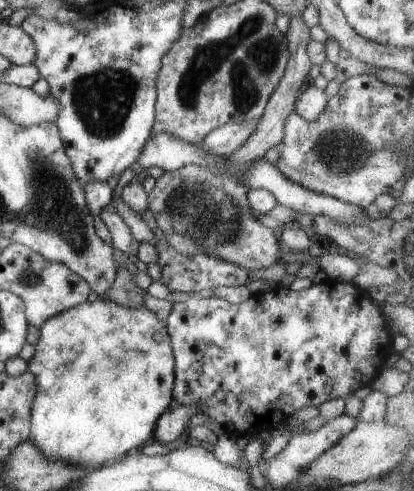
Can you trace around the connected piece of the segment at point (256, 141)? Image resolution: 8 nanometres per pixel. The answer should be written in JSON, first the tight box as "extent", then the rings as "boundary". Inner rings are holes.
{"extent":[147,16,313,272],"boundary":[[[294,16],[294,18],[290,19],[290,28],[286,35],[288,52],[290,52],[286,72],[284,72],[282,80],[278,82],[276,90],[272,92],[268,99],[260,126],[244,142],[244,146],[240,146],[240,150],[236,150],[234,154],[229,154],[226,164],[222,164],[218,168],[202,168],[201,166],[188,165],[175,171],[164,171],[162,176],[155,180],[155,186],[152,191],[147,194],[148,208],[155,215],[156,222],[160,230],[164,232],[166,241],[174,250],[178,250],[182,254],[190,255],[196,254],[197,251],[203,251],[204,254],[212,254],[216,258],[220,258],[220,260],[228,260],[228,262],[232,262],[249,272],[269,268],[282,258],[280,240],[276,238],[274,231],[254,218],[254,214],[250,210],[251,206],[248,204],[248,198],[246,198],[249,188],[246,188],[240,182],[240,176],[246,170],[250,170],[260,158],[264,158],[264,154],[272,146],[280,145],[284,140],[286,118],[295,111],[296,100],[299,96],[298,92],[300,92],[302,84],[308,80],[308,71],[313,66],[306,53],[306,46],[311,40],[310,33],[301,16]]]}

